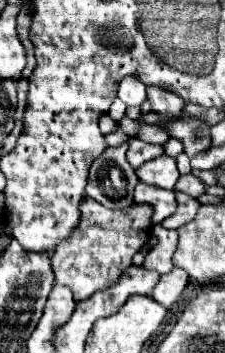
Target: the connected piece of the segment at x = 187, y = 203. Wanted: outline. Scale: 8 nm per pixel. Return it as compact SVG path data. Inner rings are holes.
M177 192L177 212L173 216L169 216L167 220L163 220L161 226L163 228L179 228L179 226L191 222L195 218L197 210L199 210L199 202L195 198L187 196L183 192Z

